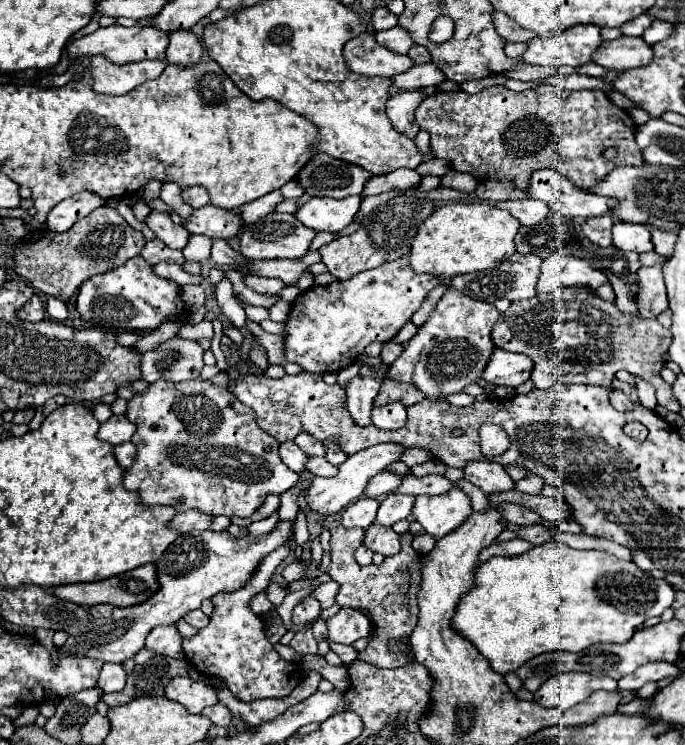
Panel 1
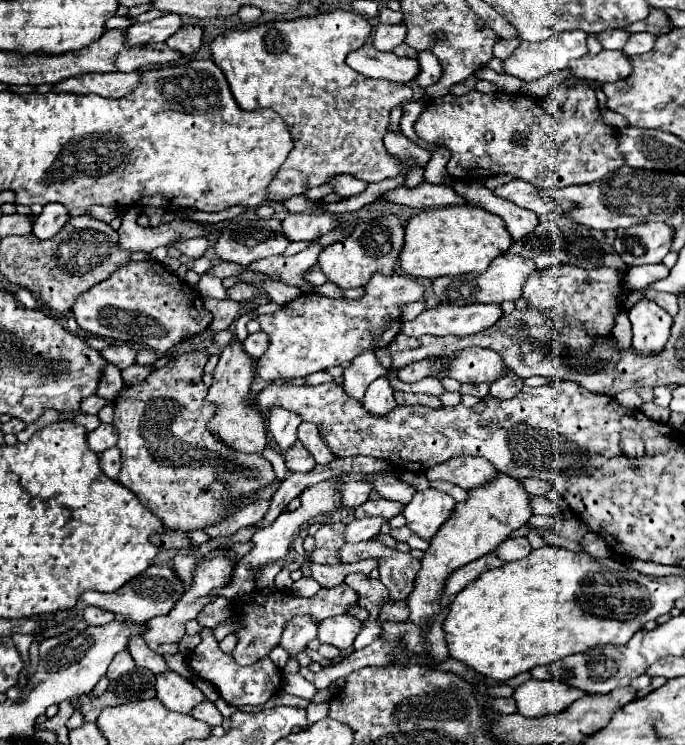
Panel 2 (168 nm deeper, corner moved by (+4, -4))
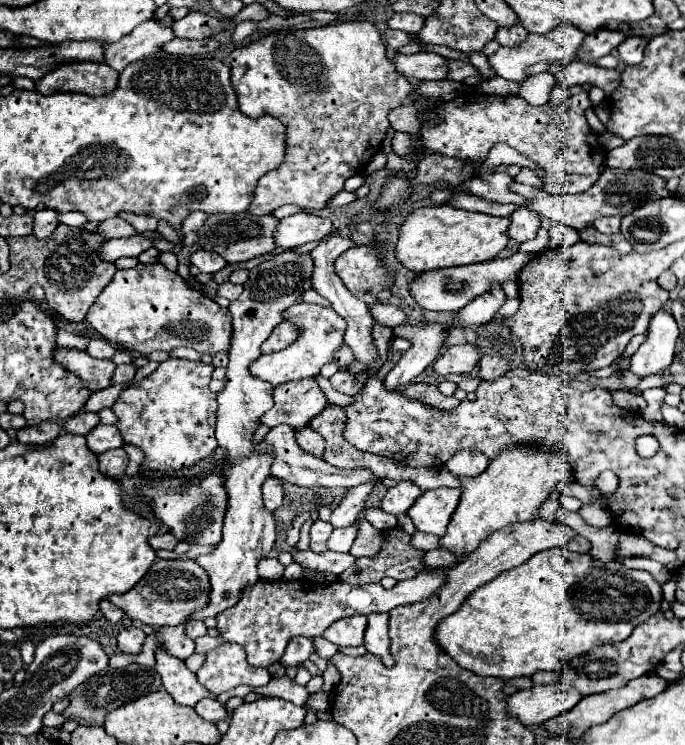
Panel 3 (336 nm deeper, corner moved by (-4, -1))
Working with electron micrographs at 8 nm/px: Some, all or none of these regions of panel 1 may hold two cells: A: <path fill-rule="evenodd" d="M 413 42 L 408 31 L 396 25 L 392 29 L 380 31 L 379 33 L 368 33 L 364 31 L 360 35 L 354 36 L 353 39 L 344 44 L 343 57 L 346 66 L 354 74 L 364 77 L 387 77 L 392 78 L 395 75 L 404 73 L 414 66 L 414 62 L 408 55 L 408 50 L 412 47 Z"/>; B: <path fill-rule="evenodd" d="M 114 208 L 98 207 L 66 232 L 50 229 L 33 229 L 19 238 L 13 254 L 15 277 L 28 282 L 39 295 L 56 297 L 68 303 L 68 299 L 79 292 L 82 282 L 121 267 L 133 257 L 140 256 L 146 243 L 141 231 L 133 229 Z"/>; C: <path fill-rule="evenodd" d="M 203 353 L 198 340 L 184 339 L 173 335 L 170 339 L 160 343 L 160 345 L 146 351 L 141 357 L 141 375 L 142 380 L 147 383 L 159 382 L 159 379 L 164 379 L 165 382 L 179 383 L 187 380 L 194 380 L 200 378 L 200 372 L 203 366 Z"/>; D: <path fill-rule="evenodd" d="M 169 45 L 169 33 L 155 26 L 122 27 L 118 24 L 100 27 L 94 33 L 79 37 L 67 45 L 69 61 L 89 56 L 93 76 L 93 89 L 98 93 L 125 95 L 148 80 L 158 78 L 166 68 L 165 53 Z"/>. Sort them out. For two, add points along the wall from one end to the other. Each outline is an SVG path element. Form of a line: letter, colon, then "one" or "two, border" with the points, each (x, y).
A: two, border (374, 35), (375, 40), (389, 50), (399, 54), (407, 54)
B: one
C: one
D: two, border (90, 57), (94, 54), (104, 54), (117, 64), (144, 59), (164, 60)

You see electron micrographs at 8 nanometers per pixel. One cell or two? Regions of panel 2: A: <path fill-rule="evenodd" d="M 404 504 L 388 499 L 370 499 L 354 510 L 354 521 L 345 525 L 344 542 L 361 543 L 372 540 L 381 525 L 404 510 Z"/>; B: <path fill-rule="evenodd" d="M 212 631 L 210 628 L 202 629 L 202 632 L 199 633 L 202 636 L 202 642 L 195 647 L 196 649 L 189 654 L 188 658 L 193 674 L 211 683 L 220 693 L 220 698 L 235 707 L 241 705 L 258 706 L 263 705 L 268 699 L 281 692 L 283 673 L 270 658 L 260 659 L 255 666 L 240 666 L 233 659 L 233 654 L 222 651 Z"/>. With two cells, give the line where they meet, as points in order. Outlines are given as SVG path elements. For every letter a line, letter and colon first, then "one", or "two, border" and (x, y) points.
A: two, border (355, 518), (375, 516), (383, 517), (386, 520)
B: one

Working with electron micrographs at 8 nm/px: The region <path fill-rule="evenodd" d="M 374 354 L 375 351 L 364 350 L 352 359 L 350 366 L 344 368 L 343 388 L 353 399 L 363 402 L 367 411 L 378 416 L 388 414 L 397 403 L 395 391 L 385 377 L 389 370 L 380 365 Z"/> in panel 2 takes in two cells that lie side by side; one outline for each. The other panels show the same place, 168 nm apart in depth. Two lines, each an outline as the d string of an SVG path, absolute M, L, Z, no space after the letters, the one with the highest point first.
M364 350L359 352L350 366L344 368L344 391L351 395L353 399L363 402L366 389L373 383L375 379L389 373L386 367L380 365L380 361L376 358L375 351Z
M381 376L366 389L363 405L373 415L388 414L388 411L392 411L392 408L397 406L394 392L390 381L385 376Z

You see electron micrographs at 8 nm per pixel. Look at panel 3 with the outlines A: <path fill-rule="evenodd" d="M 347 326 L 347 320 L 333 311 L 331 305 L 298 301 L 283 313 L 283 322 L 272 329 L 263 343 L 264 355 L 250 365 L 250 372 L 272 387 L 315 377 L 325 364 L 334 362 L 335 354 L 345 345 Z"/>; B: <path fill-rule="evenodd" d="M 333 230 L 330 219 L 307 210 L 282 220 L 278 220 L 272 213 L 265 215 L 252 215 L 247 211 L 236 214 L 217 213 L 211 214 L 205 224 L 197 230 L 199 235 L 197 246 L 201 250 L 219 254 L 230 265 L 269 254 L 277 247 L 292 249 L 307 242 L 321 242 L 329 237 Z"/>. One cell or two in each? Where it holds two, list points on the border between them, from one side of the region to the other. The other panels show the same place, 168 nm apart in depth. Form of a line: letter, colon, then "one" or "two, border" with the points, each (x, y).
A: two, border (283, 321), (289, 321), (294, 325), (296, 336), (287, 346), (264, 355)
B: two, border (280, 219), (273, 234), (276, 247)

